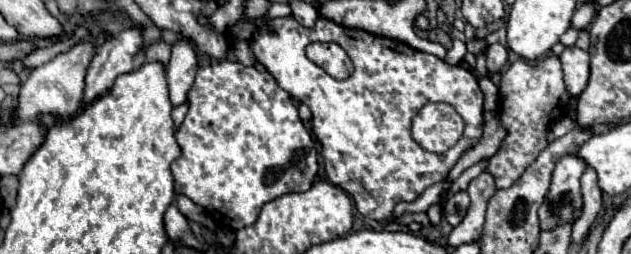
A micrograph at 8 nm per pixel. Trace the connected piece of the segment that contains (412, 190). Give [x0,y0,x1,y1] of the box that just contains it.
[251,17,483,227]

